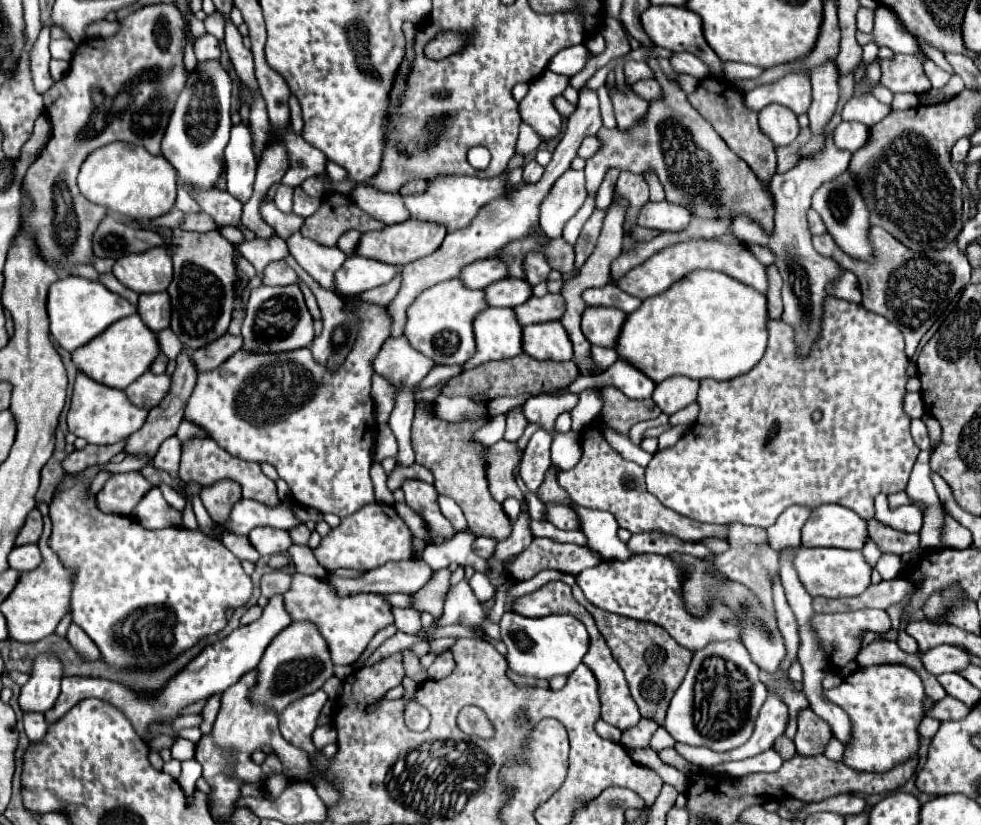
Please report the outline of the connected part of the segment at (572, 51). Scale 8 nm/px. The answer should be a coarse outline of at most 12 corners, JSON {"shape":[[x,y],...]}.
{"shape":[[571,46],[553,56],[549,70],[571,77],[585,68],[589,50]]}

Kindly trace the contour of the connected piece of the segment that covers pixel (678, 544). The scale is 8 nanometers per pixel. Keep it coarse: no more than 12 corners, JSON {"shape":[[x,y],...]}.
{"shape":[[633,534],[635,554],[711,554],[703,544],[665,534]]}

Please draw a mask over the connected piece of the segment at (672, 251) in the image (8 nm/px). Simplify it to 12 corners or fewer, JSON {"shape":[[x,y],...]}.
{"shape":[[677,242],[631,268],[619,288],[645,300],[685,274],[719,270],[767,292],[765,266],[719,242]]}

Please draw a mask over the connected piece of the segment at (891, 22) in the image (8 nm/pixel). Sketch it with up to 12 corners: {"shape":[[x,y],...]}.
{"shape":[[885,6],[877,8],[875,30],[857,30],[857,42],[875,40],[893,52],[919,56],[921,50]]}

